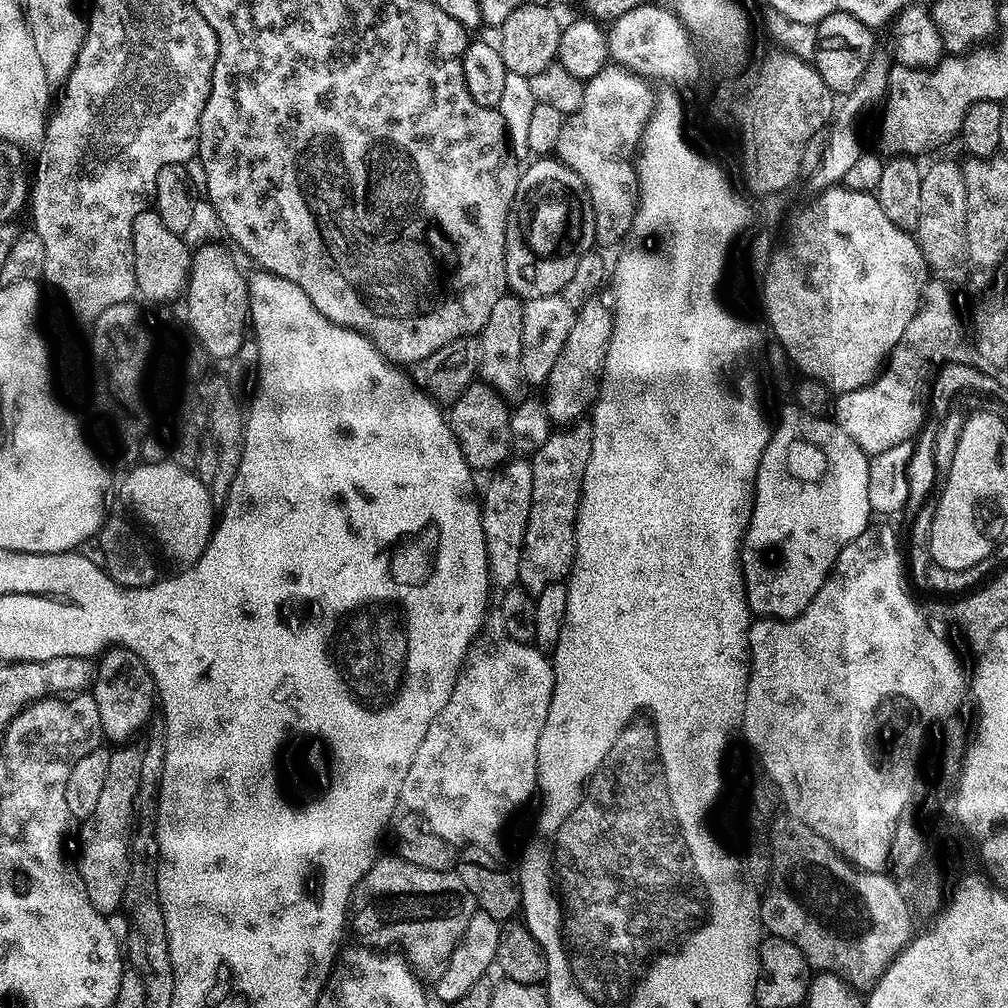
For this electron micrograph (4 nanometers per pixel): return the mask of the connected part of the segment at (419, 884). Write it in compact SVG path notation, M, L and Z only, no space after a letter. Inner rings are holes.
M399 854L391 855L392 856L381 855L376 859L370 866L370 870L358 882L358 886L352 891L352 899L350 901L350 932L353 932L353 934L360 939L357 941L359 941L361 945L373 950L399 950L408 967L416 973L421 981L434 982L442 974L442 970L446 970L446 966L450 962L450 954L454 954L456 944L462 938L462 934L466 930L470 918L478 911L476 900L470 894L470 890L466 890L462 878L456 875L455 871L439 872L438 870L422 870L422 866L414 866L414 862L406 862Z

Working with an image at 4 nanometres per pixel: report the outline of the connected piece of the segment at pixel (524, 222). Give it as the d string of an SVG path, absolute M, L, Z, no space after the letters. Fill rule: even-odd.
M558 158L536 160L529 168L525 167L520 174L518 190L514 194L512 209L506 226L506 278L508 287L521 301L534 298L546 298L563 293L566 282L578 267L578 258L593 251L595 240L598 240L596 215L588 197L582 178L574 170L567 168Z

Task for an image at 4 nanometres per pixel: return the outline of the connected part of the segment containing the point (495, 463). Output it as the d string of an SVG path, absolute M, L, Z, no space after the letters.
M474 382L447 409L446 423L452 436L458 442L458 450L462 450L462 458L473 470L492 468L496 470L505 463L504 450L510 446L508 431L509 405L505 404L489 384Z

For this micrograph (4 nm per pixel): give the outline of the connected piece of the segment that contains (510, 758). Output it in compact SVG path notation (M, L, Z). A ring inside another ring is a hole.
M488 636L467 649L467 655L463 658L456 681L452 686L446 706L430 722L430 730L426 730L426 738L422 738L422 746L414 754L410 762L410 770L406 770L406 778L402 782L400 799L403 807L409 812L417 812L426 822L430 822L430 830L438 834L438 838L446 838L446 842L453 846L471 846L473 848L484 848L493 854L499 853L500 831L504 823L531 798L532 792L537 791L538 781L536 779L536 751L538 750L538 738L542 734L542 726L546 722L546 714L552 697L552 662L545 653L531 643L519 644L516 640L503 640L500 636Z

